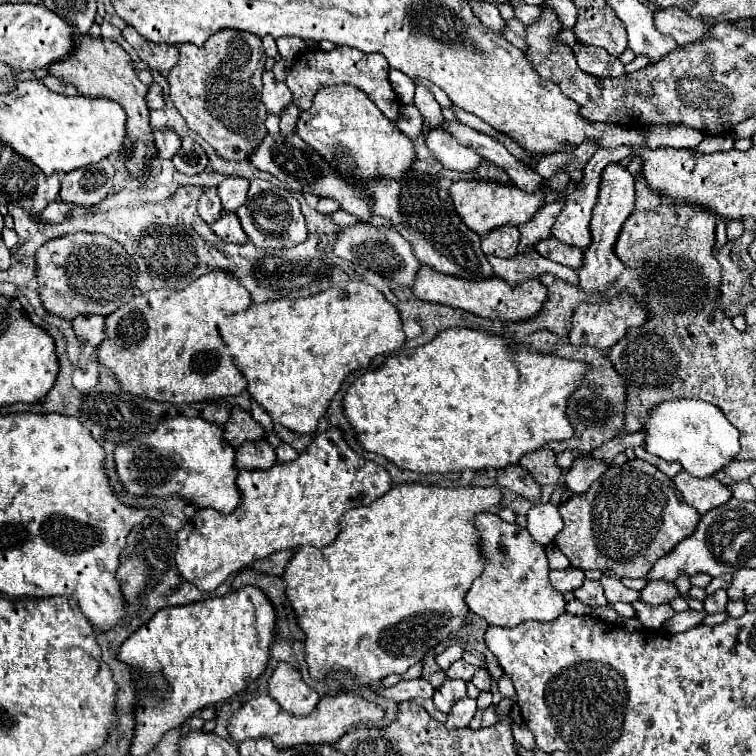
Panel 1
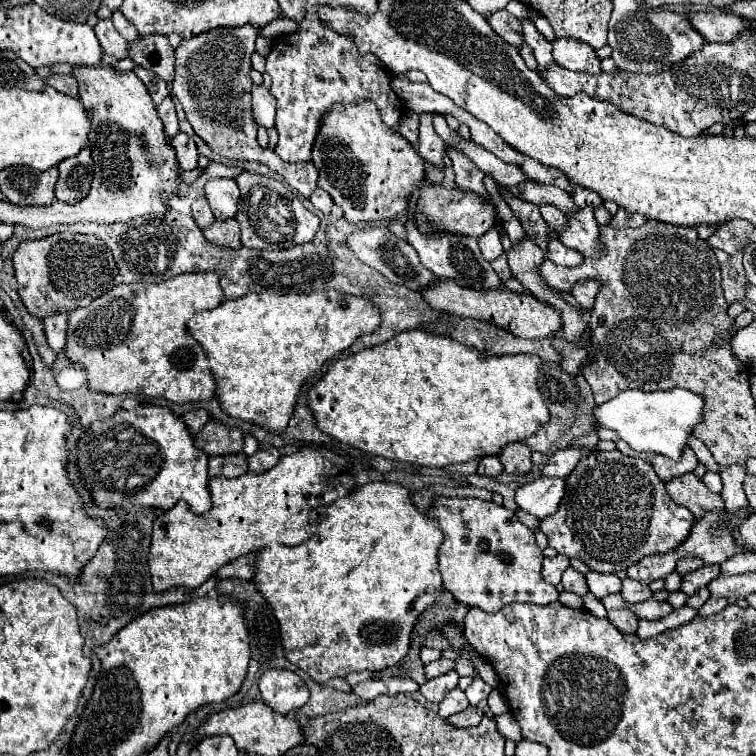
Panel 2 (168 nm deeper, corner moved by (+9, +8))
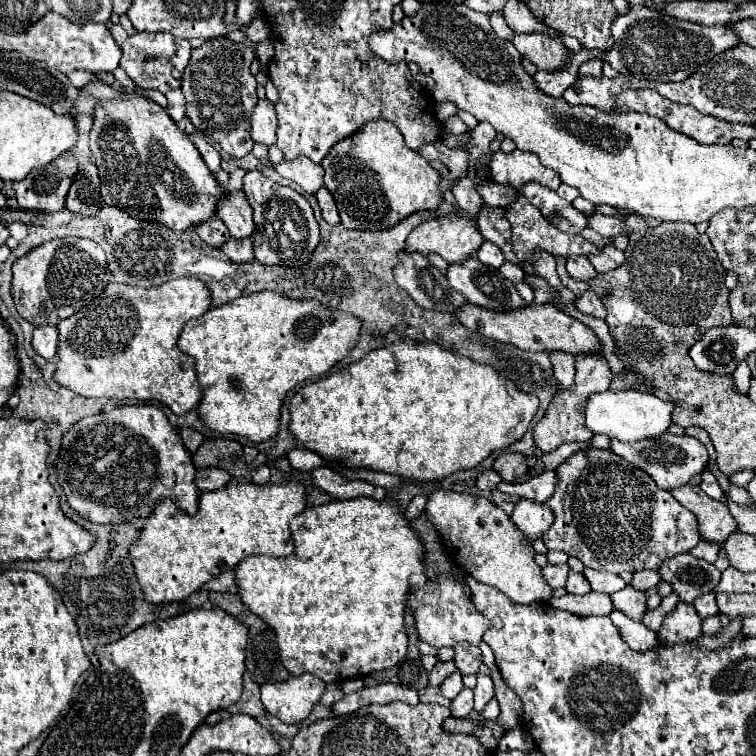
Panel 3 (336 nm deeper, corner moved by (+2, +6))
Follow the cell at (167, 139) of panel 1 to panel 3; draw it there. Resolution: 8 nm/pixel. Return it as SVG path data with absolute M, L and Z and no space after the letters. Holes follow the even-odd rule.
M170 90L168 94L166 94L166 98L168 98L168 106L166 106L166 112L170 114L170 118L174 120L174 122L180 122L186 114L184 114L184 96L182 96L182 92L180 90Z

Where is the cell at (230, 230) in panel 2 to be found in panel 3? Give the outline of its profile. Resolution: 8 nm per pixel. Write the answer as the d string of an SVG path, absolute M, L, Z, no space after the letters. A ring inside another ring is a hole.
M230 238L230 242L226 242L226 246L222 246L222 252L232 260L232 262L252 262L254 260L254 252L252 252L252 240L250 238Z

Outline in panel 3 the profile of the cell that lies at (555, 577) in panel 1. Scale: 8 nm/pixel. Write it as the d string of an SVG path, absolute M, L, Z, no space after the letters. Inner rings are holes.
M548 564L546 568L542 568L542 576L556 590L556 588L562 588L566 584L568 570L570 570L568 564Z

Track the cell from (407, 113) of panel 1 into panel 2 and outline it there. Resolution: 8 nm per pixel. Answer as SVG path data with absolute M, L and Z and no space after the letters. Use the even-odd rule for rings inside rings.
M407 112L403 122L399 124L399 134L405 136L411 144L417 144L419 140L419 116L415 116L415 112Z

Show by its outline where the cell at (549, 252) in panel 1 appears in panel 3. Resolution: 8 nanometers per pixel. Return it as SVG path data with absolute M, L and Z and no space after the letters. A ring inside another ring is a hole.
M568 258L566 260L566 270L576 280L590 280L598 274L588 258Z

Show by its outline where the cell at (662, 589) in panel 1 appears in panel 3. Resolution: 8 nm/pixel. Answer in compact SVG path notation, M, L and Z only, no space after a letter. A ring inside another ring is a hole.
M630 584L620 592L614 592L610 598L614 602L614 608L624 612L632 620L640 620L642 614L646 612L646 592L634 590Z

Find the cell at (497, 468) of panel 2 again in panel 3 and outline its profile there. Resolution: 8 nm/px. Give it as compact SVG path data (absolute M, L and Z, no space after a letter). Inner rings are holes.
M488 468L488 470L482 470L482 472L478 474L476 486L478 486L480 490L484 490L484 492L490 492L490 490L496 488L496 484L498 484L500 480L502 480L500 474L498 474L494 468Z

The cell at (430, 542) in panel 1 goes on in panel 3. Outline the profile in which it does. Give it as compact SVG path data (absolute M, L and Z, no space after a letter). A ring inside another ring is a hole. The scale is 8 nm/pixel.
M360 496L354 500L334 500L322 506L308 506L290 520L294 552L274 558L252 554L236 566L236 582L242 602L276 632L280 658L292 676L310 672L326 684L360 678L388 670L406 658L408 634L404 626L406 600L416 588L426 586L424 542L410 526L400 502Z

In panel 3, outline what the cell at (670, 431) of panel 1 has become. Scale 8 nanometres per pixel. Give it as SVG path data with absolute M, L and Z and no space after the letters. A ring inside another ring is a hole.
M626 390L626 392L600 392L592 394L586 406L586 426L594 434L606 434L608 438L618 438L620 442L638 442L646 438L658 438L668 432L674 424L672 414L676 410L676 402L660 400L654 394Z

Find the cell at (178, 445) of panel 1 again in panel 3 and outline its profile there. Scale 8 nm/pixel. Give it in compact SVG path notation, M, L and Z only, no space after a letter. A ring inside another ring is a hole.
M154 404L120 406L104 410L96 416L82 418L78 424L74 424L72 430L64 434L56 466L58 482L68 498L70 508L90 522L122 524L148 518L154 512L154 506L166 496L176 498L184 512L198 512L200 490L194 486L196 468L192 464L192 454L186 450L186 446L182 446L182 438L178 438L178 430L168 422L166 414Z

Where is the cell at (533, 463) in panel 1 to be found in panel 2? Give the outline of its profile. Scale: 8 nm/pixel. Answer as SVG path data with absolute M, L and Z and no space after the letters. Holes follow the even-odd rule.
M511 442L511 444L507 444L501 450L499 460L501 460L503 470L507 474L519 474L519 476L523 476L533 466L533 462L531 462L531 450L523 442Z

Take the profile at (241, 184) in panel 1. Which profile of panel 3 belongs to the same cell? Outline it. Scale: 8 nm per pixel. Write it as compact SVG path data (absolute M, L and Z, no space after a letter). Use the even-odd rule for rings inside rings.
M232 190L222 196L222 202L218 202L218 216L234 238L246 238L254 232L252 210L242 190Z

